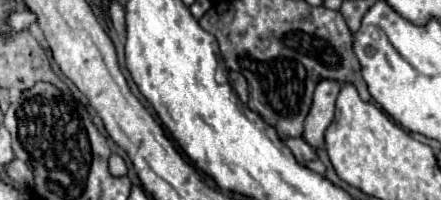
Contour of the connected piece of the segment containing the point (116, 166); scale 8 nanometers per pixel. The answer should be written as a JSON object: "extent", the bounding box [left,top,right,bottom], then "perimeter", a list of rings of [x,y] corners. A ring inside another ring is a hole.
{"extent":[110,154,128,176],"perimeter":[[[120,154],[110,156],[110,174],[112,176],[126,176],[128,174],[128,166]]]}

